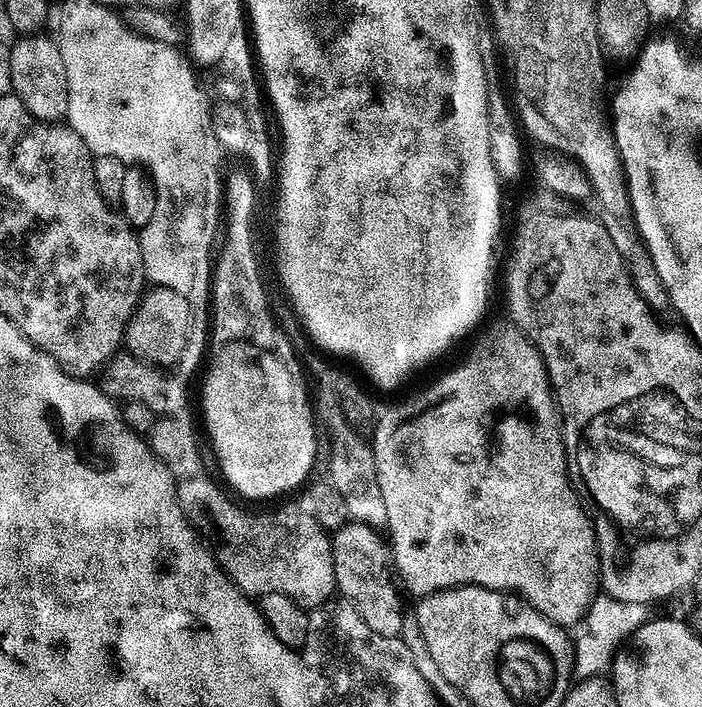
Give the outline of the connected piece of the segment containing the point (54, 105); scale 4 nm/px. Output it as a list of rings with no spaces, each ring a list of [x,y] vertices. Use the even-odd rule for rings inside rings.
[[[44,34],[26,36],[15,41],[10,54],[11,91],[38,118],[47,124],[63,121],[68,114],[68,87],[65,66],[55,41]]]

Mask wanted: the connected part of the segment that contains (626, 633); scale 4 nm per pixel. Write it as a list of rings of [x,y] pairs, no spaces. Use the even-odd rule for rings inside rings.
[[[605,592],[597,593],[586,614],[571,625],[569,640],[573,649],[573,669],[577,677],[601,675],[610,667],[627,639],[650,618],[649,607],[642,603],[619,602]]]

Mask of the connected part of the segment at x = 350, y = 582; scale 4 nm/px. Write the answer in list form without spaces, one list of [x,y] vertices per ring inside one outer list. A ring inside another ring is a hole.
[[[355,522],[343,524],[331,533],[336,591],[354,605],[362,622],[366,622],[366,626],[370,626],[374,634],[399,637],[402,626],[406,623],[406,616],[396,594],[398,584],[390,567],[385,541],[380,541],[376,536],[379,535],[373,529]]]

